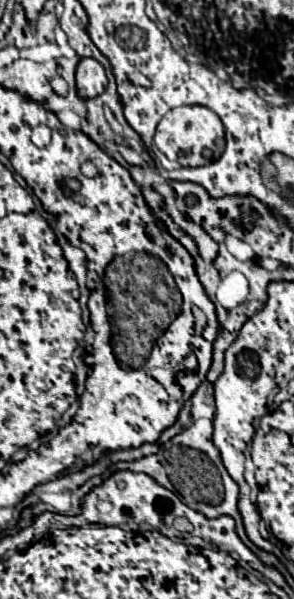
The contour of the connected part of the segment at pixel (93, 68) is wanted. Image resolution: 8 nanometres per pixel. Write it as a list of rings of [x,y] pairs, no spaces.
[[[84,57],[80,59],[78,69],[76,69],[76,83],[78,83],[78,93],[84,99],[92,99],[92,97],[98,97],[106,89],[108,77],[106,77],[104,67],[96,59]]]

